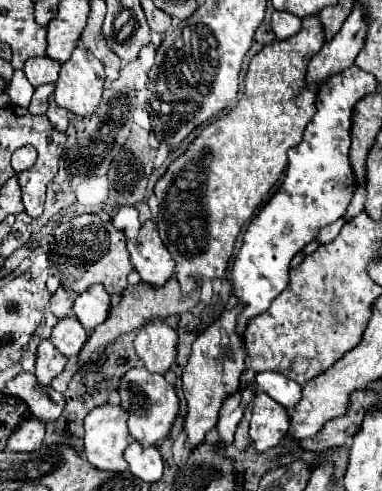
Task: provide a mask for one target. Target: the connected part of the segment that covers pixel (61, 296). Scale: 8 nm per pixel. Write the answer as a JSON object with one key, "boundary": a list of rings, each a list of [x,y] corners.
{"boundary":[[[60,286],[50,298],[50,310],[54,312],[54,316],[58,316],[58,318],[68,316],[72,312],[72,304],[74,304],[76,296],[78,294],[74,290],[66,290]]]}

